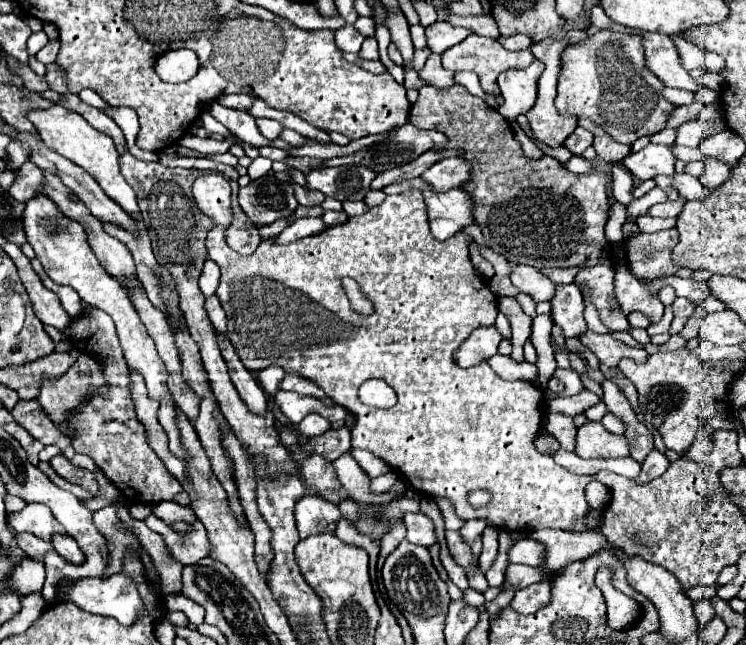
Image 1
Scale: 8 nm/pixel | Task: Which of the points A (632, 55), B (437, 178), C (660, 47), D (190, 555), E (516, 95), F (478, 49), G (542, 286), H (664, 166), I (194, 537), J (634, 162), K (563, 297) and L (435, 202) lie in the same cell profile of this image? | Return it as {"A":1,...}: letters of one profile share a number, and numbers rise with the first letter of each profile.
{"A":1,"B":2,"C":3,"D":4,"E":5,"F":6,"G":7,"H":8,"I":4,"J":8,"K":9,"L":10}

